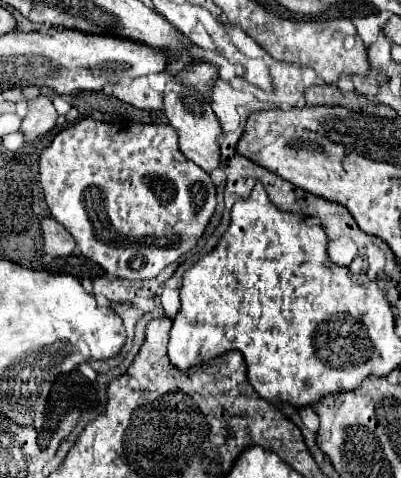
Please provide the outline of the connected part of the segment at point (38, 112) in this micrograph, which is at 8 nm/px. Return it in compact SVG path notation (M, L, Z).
M40 95L32 101L28 101L28 115L22 121L22 135L24 135L24 143L32 143L38 137L50 133L56 125L58 113L52 105L52 99L46 95Z

